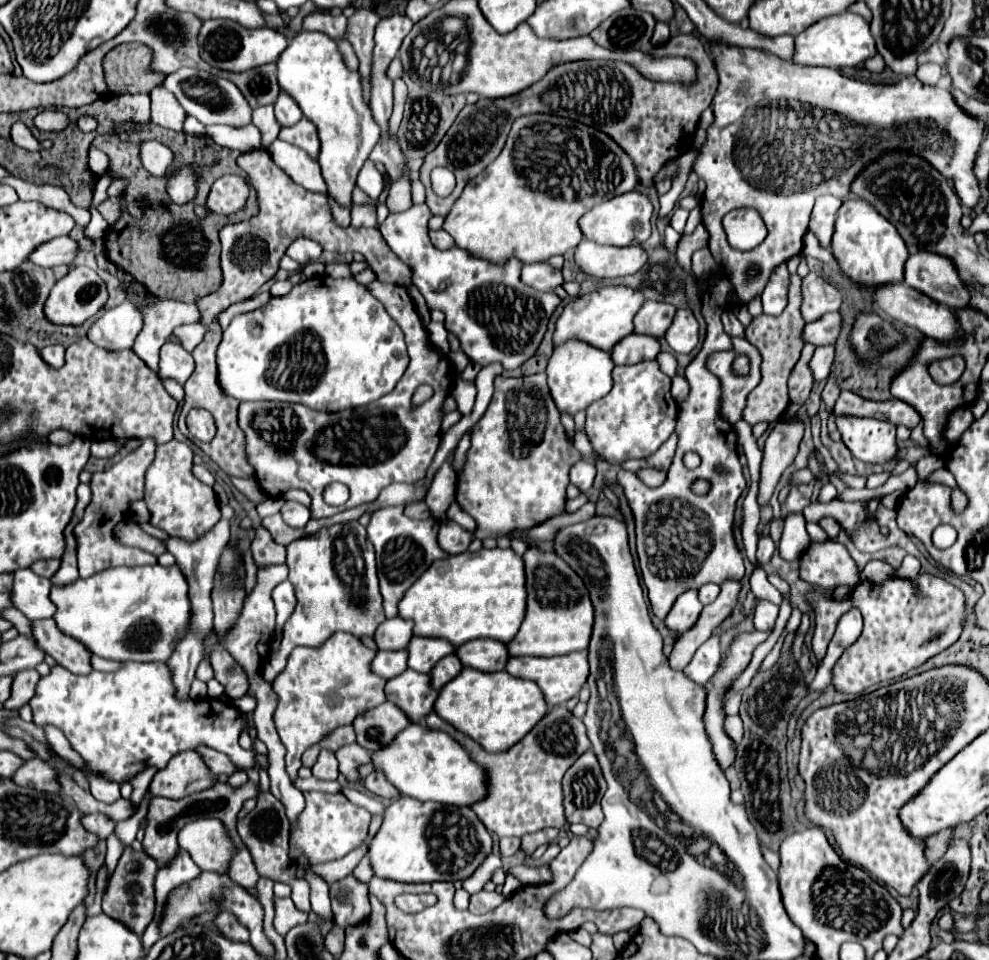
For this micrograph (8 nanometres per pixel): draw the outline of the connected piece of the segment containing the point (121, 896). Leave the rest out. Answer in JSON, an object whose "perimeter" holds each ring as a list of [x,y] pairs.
{"perimeter":[[[126,847],[110,881],[106,887],[106,893],[102,897],[102,913],[110,915],[112,919],[124,923],[132,933],[142,935],[148,923],[154,919],[154,877],[156,877],[158,865],[148,855],[134,851],[132,847]]]}

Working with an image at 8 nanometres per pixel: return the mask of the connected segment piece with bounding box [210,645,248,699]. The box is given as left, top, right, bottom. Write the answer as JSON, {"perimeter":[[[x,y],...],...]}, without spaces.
{"perimeter":[[[220,645],[214,649],[210,663],[214,669],[214,679],[224,685],[224,695],[228,695],[230,699],[238,699],[238,697],[246,695],[246,691],[248,691],[246,673]]]}

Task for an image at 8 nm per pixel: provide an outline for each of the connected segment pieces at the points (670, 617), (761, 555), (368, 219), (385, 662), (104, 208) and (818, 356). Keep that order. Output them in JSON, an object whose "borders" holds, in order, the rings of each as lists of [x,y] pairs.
{"borders":[[[[688,589],[676,599],[676,603],[672,605],[670,613],[666,615],[666,619],[664,619],[666,627],[676,629],[678,633],[688,631],[696,623],[700,611],[702,611],[702,603],[698,599],[698,591]]],[[[760,535],[760,539],[758,539],[758,551],[756,551],[756,559],[758,559],[758,563],[766,563],[766,561],[770,561],[774,549],[776,549],[776,545],[772,543],[772,537],[768,537],[768,535]]],[[[372,203],[352,205],[352,227],[376,227],[376,207]]],[[[378,651],[372,661],[372,673],[384,679],[392,679],[408,669],[406,659],[408,659],[406,651]]],[[[112,197],[112,199],[106,199],[102,205],[100,205],[100,213],[104,215],[104,219],[108,223],[114,223],[120,215],[120,197]]],[[[826,345],[826,347],[816,347],[814,357],[810,361],[810,369],[814,373],[814,379],[826,379],[830,373],[830,365],[834,359],[834,345]]]]}

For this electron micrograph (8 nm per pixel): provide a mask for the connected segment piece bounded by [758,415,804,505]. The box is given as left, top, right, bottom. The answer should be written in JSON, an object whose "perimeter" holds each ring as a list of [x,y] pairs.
{"perimeter":[[[798,415],[782,417],[780,421],[776,421],[764,447],[760,491],[758,491],[760,505],[768,503],[780,475],[786,471],[786,467],[792,465],[802,437],[804,437],[804,423]]]}

